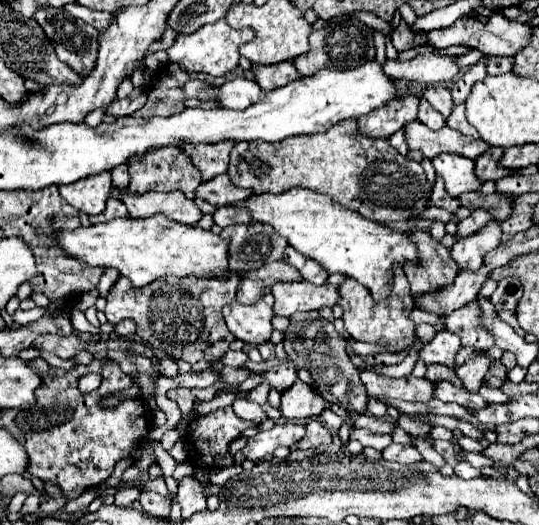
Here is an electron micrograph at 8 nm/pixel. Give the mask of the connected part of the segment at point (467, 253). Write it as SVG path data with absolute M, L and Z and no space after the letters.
M491 221L479 233L457 241L451 247L451 259L455 259L459 271L461 269L477 271L481 267L481 263L483 263L485 253L489 253L491 249L499 247L499 243L501 243L501 227L499 227L499 221Z

